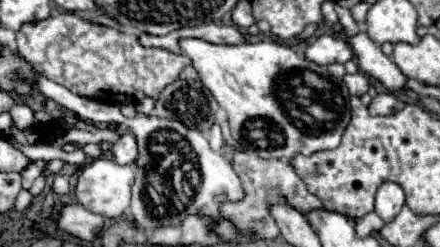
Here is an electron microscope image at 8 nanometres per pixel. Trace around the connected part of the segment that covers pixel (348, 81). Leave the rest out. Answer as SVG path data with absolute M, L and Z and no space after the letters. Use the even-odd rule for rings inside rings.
M356 72L356 74L346 74L342 78L344 85L347 90L350 90L350 94L352 96L362 96L362 94L366 94L368 92L368 86L370 86L370 80L362 74L362 72Z

